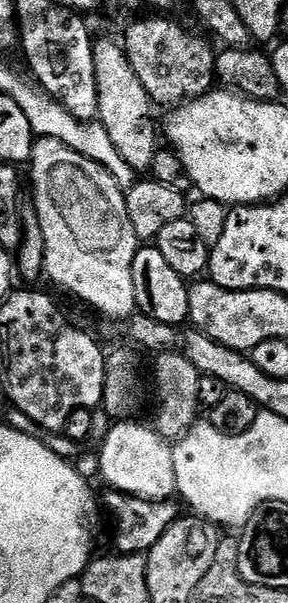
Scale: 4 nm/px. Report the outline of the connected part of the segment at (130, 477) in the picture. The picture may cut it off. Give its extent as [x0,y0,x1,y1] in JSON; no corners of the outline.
[98,419,178,501]

